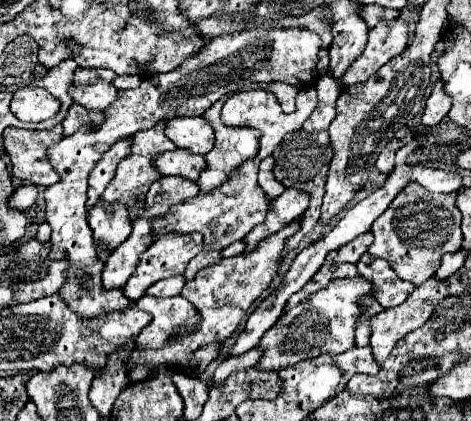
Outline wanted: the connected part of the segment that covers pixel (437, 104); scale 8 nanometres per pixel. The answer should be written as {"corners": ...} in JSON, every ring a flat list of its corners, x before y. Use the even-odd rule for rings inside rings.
{"corners":[[439,80,433,86,431,96,427,98,427,106,425,106,425,112,423,112,421,120,423,120,425,126,437,126,447,116,449,110,451,110,451,98,445,94,443,82]]}

